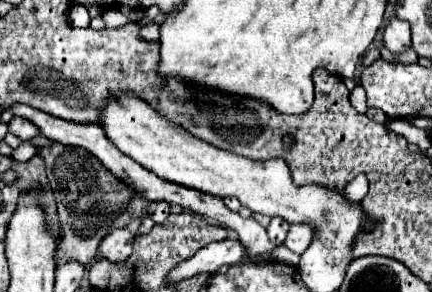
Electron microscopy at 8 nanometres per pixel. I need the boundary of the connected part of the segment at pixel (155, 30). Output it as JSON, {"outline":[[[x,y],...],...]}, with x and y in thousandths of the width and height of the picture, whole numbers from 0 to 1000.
{"outline":[[[345,79],[326,96],[324,123],[338,140],[359,140],[368,134],[370,123],[370,82],[368,79]]]}

